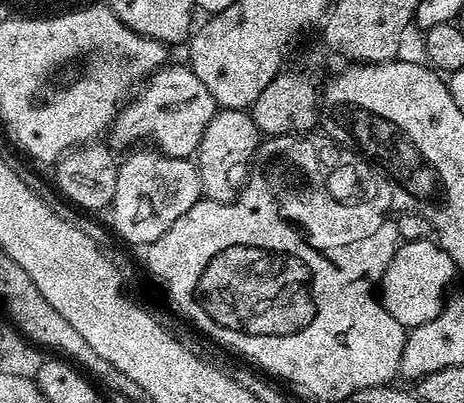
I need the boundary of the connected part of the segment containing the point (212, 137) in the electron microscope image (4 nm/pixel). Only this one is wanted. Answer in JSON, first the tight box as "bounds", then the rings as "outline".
{"bounds":[196,108,260,201],"outline":[[[219,108],[215,112],[214,118],[204,129],[196,154],[202,195],[205,200],[229,201],[232,197],[230,189],[241,190],[245,186],[248,174],[248,169],[245,168],[246,160],[250,161],[253,158],[259,142],[260,134],[247,110]]]}

